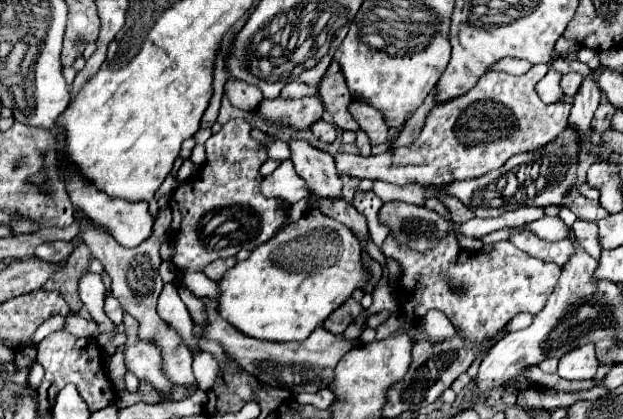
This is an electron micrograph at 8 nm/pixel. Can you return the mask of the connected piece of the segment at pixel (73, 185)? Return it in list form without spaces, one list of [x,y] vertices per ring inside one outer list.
[[[68,169],[68,177],[64,177],[64,183],[66,183],[66,191],[70,195],[72,205],[82,209],[94,223],[106,225],[110,229],[110,233],[114,235],[114,239],[120,241],[120,245],[132,249],[132,247],[144,243],[152,235],[154,219],[152,219],[152,215],[148,211],[148,203],[146,201],[142,201],[142,203],[128,203],[128,201],[112,199],[106,193],[96,191],[84,177],[76,177],[76,171],[70,171],[70,169]]]

